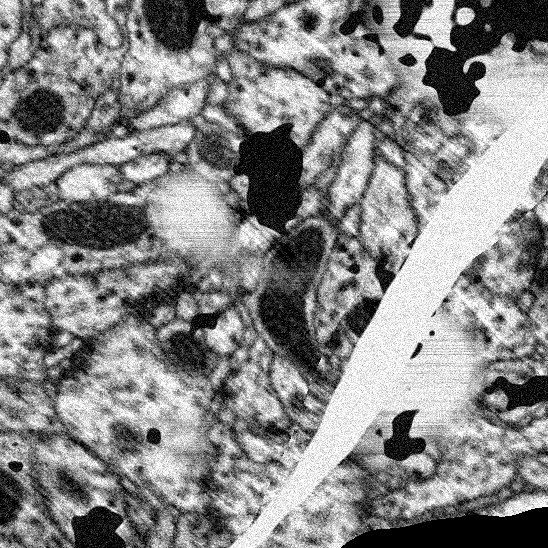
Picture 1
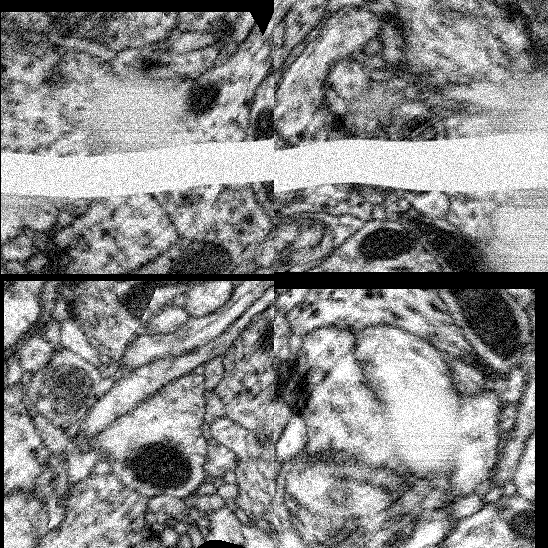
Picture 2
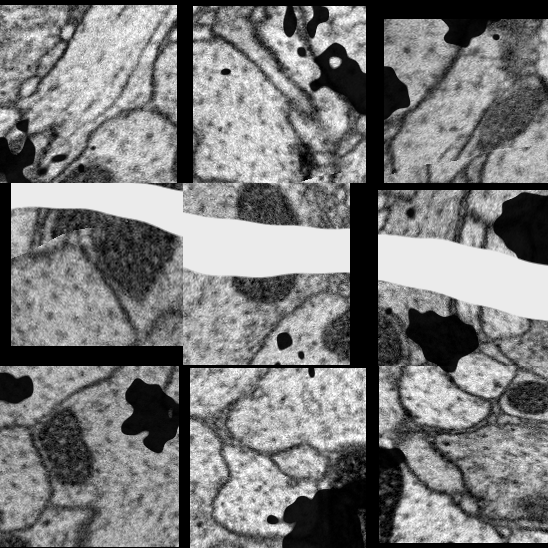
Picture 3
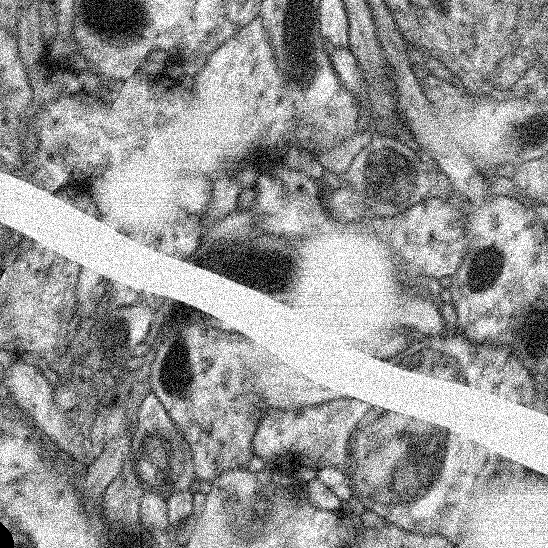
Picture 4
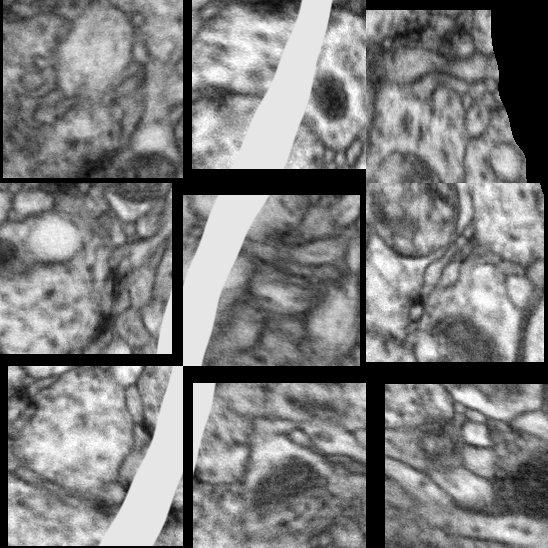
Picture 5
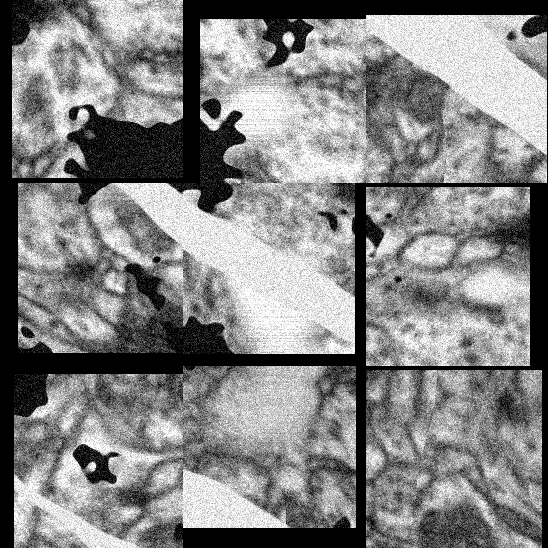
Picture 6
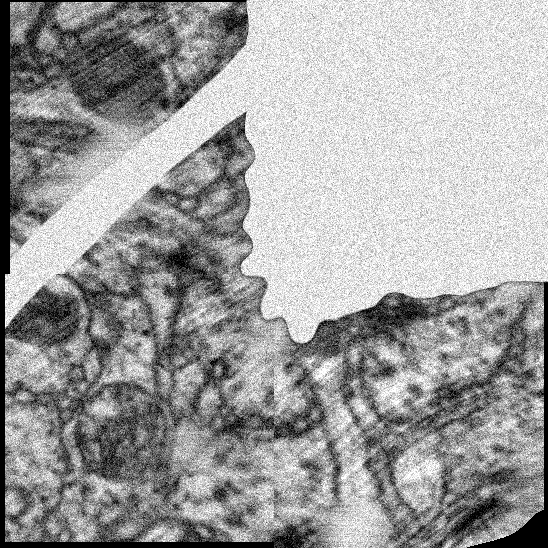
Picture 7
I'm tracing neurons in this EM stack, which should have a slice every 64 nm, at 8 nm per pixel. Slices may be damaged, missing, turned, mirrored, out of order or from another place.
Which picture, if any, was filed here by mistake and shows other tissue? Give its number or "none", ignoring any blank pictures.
3

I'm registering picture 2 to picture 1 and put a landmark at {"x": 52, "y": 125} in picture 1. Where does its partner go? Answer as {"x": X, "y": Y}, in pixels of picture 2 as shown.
{"x": 257, "y": 330}

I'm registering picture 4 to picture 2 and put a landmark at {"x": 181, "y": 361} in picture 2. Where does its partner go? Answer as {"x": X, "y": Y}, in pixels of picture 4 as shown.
{"x": 404, "y": 86}

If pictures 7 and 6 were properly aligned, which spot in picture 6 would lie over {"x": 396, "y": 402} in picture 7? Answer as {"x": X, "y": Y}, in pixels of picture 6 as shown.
{"x": 244, "y": 474}

